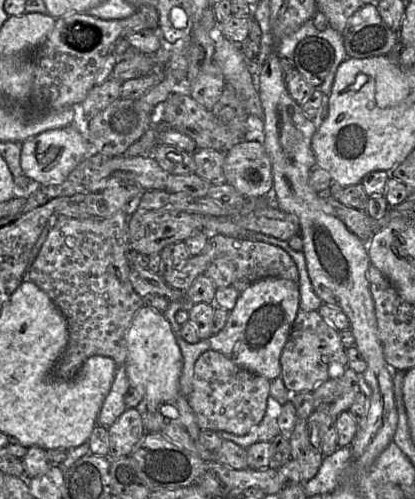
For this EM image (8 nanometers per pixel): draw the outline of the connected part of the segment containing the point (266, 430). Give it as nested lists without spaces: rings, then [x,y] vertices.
[[[269,396],[263,419],[248,434],[237,436],[225,431],[218,431],[217,434],[223,440],[232,441],[245,449],[258,442],[271,442],[274,437],[280,434],[278,417],[281,414],[281,411],[282,405]]]

